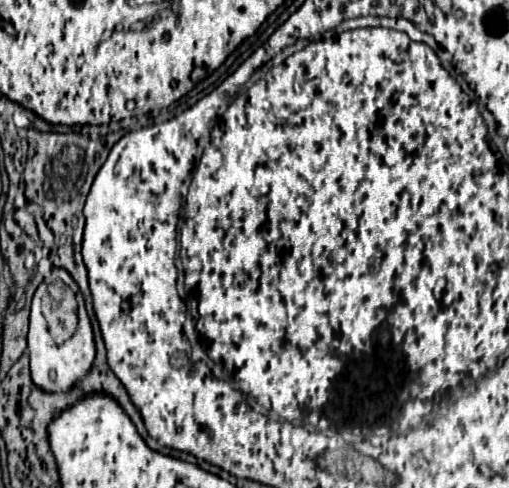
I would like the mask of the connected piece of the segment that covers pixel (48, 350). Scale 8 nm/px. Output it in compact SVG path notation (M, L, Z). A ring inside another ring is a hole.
M53 269L51 277L45 277L43 283L37 287L37 293L35 293L33 305L31 305L31 323L29 323L27 341L29 341L29 355L31 355L31 377L33 377L33 383L37 387L41 387L43 391L67 391L77 379L81 379L83 375L87 375L91 371L93 357L95 357L93 329L91 329L91 323L89 323L89 317L87 317L79 287L65 269ZM53 283L61 285L61 289L77 291L77 329L65 343L57 343L51 337L51 333L47 329L47 319L43 317L43 309L41 309L43 299L47 295L47 289L51 289Z

